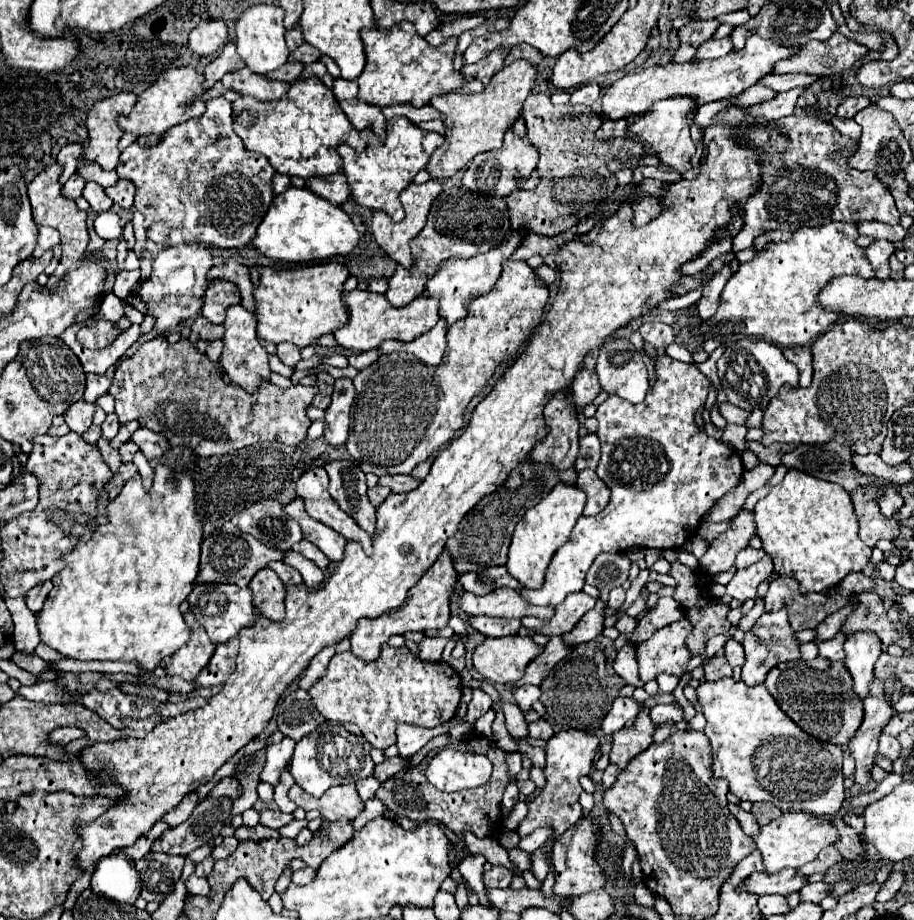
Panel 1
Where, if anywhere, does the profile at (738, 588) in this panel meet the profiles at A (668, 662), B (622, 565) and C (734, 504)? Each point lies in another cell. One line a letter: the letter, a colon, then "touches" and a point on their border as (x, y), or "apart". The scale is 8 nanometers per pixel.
A: apart
B: apart
C: apart

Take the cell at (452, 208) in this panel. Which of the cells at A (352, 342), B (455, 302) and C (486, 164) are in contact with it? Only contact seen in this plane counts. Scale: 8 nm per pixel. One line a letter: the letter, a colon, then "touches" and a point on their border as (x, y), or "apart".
A: touches (401, 306)
B: touches (463, 257)
C: touches (477, 192)

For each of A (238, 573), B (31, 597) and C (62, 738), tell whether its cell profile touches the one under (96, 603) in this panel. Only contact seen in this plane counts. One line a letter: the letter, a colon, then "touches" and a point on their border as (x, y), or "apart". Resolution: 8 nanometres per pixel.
A: touches (199, 560)
B: touches (46, 596)
C: apart

